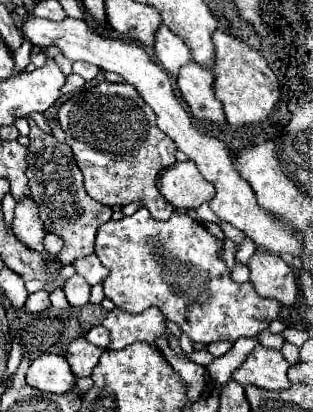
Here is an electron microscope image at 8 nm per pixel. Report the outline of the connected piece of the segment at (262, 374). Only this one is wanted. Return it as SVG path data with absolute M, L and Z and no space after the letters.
M256 346L248 358L240 364L240 368L232 374L236 382L242 386L258 386L264 390L284 390L290 386L288 380L290 364L282 356L282 352Z

